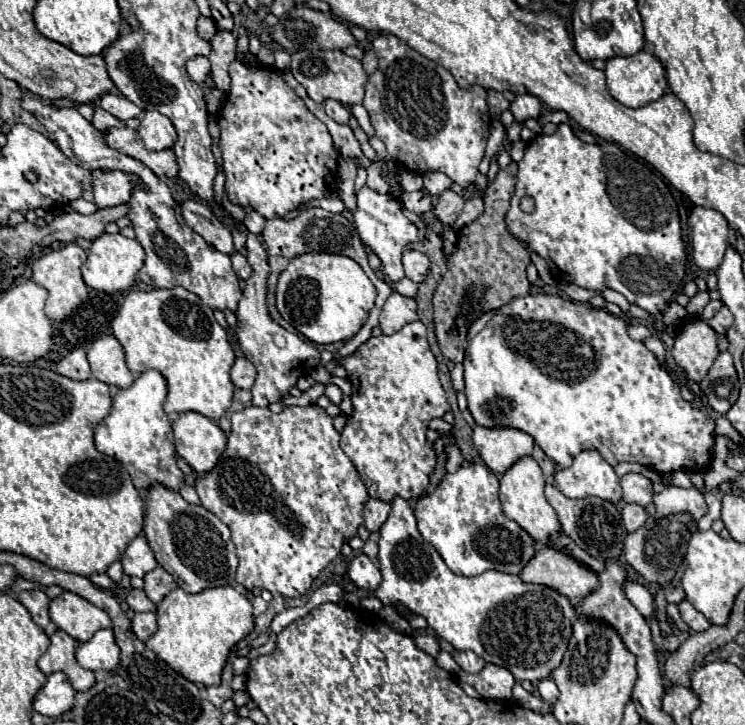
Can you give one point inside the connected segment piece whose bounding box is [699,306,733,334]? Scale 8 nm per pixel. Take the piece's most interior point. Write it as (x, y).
(722, 321)

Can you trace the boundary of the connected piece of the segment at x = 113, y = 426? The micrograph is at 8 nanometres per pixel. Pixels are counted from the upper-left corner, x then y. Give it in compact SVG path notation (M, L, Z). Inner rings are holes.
M157 370L139 374L133 386L119 390L113 398L113 410L103 420L103 426L95 428L95 446L99 452L113 456L129 472L137 488L149 488L153 484L165 484L165 488L179 488L185 484L185 474L177 466L177 450L173 440L171 422L163 410L167 396L167 380Z

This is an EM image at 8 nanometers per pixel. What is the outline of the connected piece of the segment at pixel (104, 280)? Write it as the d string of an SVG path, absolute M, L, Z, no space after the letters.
M103 234L97 240L93 240L91 250L87 252L87 262L83 264L83 280L89 288L101 290L101 292L117 292L127 290L135 284L137 272L141 270L145 262L145 252L137 240L125 238L121 234Z

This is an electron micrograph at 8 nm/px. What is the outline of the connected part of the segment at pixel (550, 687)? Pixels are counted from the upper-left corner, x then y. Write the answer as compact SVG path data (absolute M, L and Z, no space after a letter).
M539 682L539 694L541 694L541 698L545 702L553 704L557 700L557 696L559 696L559 690L557 690L555 682Z

